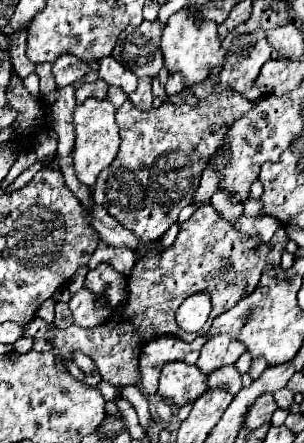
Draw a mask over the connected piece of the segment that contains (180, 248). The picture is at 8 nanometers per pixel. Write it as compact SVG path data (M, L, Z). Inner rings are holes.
M202 205L196 213L180 225L180 233L172 247L164 251L146 253L128 275L128 297L126 303L116 307L110 315L110 321L104 321L98 327L86 329L72 325L68 329L54 329L50 343L66 357L72 359L74 351L88 355L104 381L116 387L138 385L138 357L142 347L160 337L160 335L178 335L186 341L194 341L198 335L206 335L212 321L224 311L232 309L244 295L250 295L264 271L266 265L280 265L280 255L288 243L286 229L280 227L270 243L262 243L258 237L250 237L234 229L226 219L222 219L212 205ZM206 291L212 301L212 313L200 333L186 333L178 327L174 313L194 293Z

